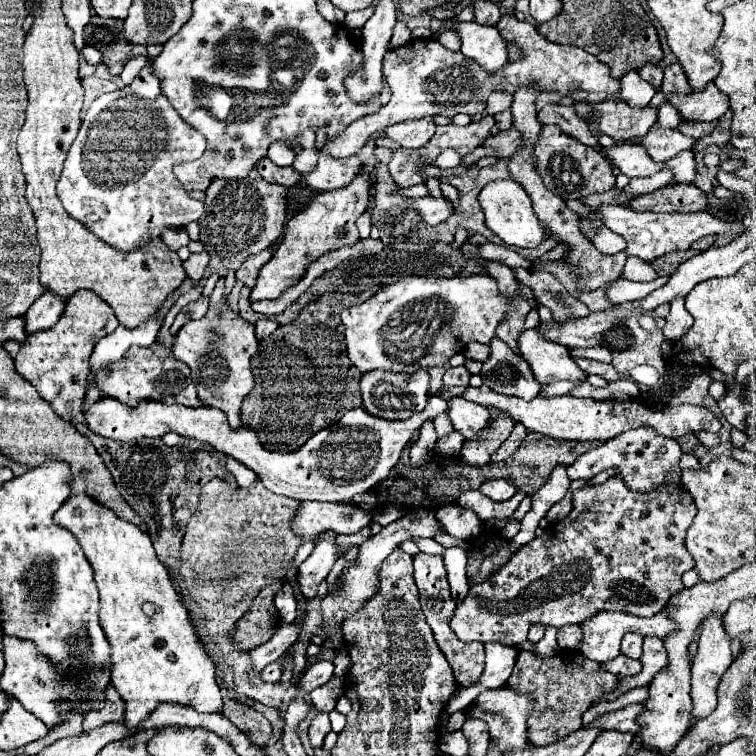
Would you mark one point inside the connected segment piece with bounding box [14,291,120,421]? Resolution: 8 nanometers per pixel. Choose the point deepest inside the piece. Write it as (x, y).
(53, 361)

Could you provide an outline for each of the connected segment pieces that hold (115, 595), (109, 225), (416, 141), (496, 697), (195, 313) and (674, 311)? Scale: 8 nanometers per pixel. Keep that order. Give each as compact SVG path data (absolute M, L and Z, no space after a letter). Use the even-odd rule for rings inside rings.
M84 493L68 497L64 505L58 509L58 513L54 515L54 521L76 535L80 547L86 553L86 559L94 569L96 583L100 589L98 617L112 649L110 655L112 685L122 697L122 701L126 703L126 711L124 711L126 727L138 729L140 723L148 719L150 713L160 703L180 703L180 705L192 705L200 713L220 713L222 697L214 679L214 663L206 655L198 635L194 633L188 611L182 607L178 593L174 591L166 567L158 561L150 537L138 527L134 527L132 523L116 517L114 511L102 507L100 503L96 503L92 497Z
M148 63L132 81L132 85L120 91L104 93L90 105L80 125L78 137L64 161L64 169L58 181L58 197L66 213L72 219L80 221L84 227L88 227L88 231L92 231L98 239L122 253L134 251L150 239L162 237L164 229L186 227L188 223L200 219L200 215L204 213L204 203L188 195L188 191L174 175L172 167L178 163L197 160L204 151L204 135L192 129L184 119L180 119L170 101L164 97L152 63Z
M426 117L426 119L418 119L418 121L404 121L404 123L392 125L386 129L386 135L390 139L398 141L402 147L420 149L430 141L434 131L436 131L434 119Z
M498 687L498 689L488 689L484 693L478 695L478 699L470 705L468 709L468 717L476 717L476 719L484 719L490 725L490 735L496 741L498 751L504 755L506 751L512 749L526 749L532 747L528 743L528 735L526 735L526 719L532 711L532 701L528 695L518 693L514 689L506 689L506 687Z
M202 295L198 301L186 305L186 307L176 315L172 327L178 331L178 325L184 325L184 323L190 321L190 319L202 319L202 317L206 315L206 311L208 311L208 297Z
M674 299L670 305L670 313L662 331L666 339L680 339L694 325L694 319L684 307L684 299Z

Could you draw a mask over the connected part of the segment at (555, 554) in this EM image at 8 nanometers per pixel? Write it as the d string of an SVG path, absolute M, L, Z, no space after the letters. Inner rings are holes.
M610 477L602 485L582 487L574 493L574 509L570 515L558 521L558 533L554 527L544 529L544 533L526 543L514 559L494 575L494 579L472 585L464 603L456 607L450 627L458 639L468 643L496 641L516 647L526 641L532 623L564 627L570 623L582 623L606 609L626 611L638 617L656 615L670 595L684 589L682 575L694 567L694 559L684 545L694 515L696 507L694 501L690 501L690 493L676 485L664 485L660 491L648 495L630 491L616 477Z

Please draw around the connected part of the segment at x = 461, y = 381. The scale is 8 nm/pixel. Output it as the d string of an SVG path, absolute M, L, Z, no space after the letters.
M450 367L446 373L444 373L444 379L442 379L442 389L450 389L450 387L468 387L468 381L470 381L470 373L466 367Z

